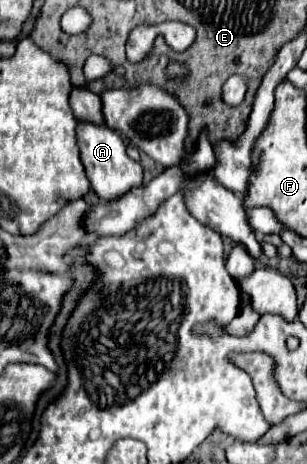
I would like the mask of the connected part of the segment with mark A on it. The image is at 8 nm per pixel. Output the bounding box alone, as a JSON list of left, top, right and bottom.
[78,122,144,202]

